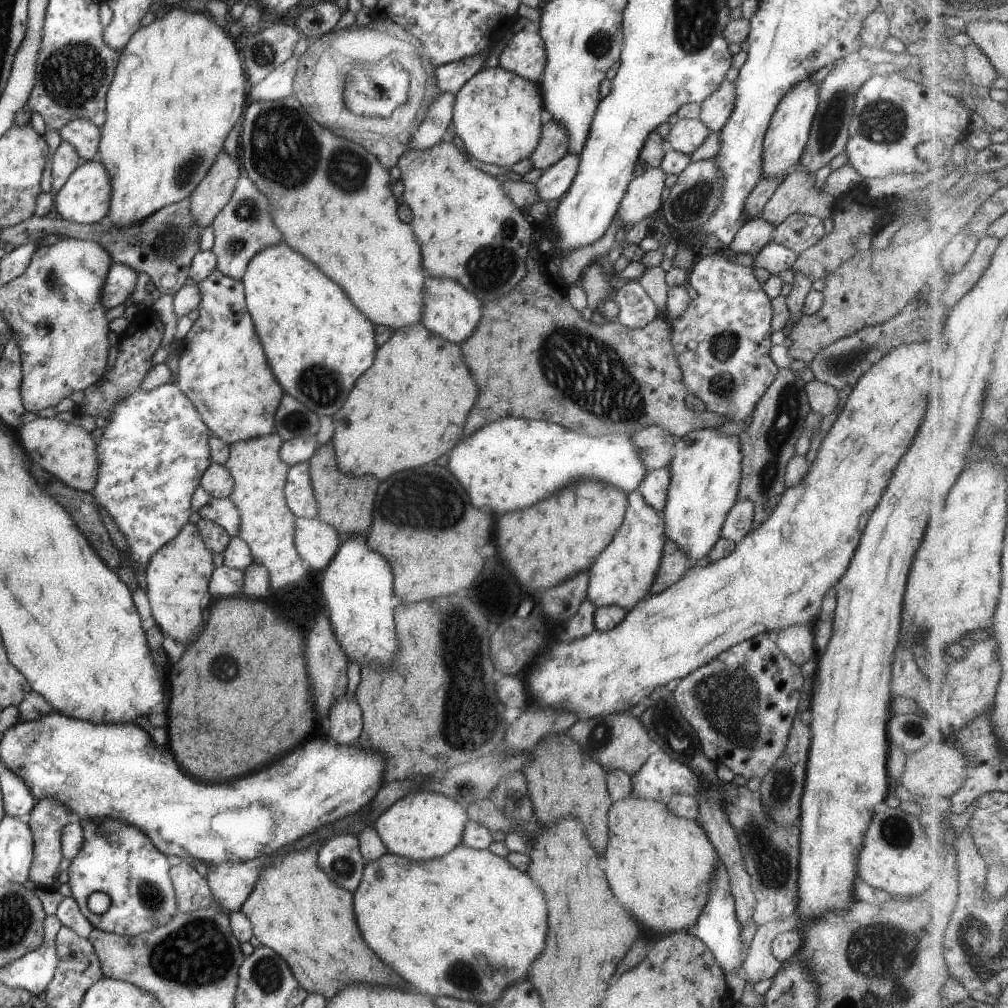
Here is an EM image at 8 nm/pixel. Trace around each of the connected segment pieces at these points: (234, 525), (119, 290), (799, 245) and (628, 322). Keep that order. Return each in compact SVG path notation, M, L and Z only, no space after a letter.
M212 497L204 507L199 508L198 512L201 518L211 520L225 528L231 537L238 537L241 514L230 497Z
M112 262L101 293L103 305L108 311L119 304L128 304L134 292L138 271L120 263Z
M794 213L776 227L773 241L799 255L814 246L827 232L828 224L820 217Z
M630 279L629 282L626 282L617 292L616 302L619 306L619 313L616 316L616 320L631 329L644 328L654 318L660 316L658 307L652 302L652 299L648 296L644 288L642 288L639 279Z

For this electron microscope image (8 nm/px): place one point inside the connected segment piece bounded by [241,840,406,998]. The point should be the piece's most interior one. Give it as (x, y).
(317, 936)

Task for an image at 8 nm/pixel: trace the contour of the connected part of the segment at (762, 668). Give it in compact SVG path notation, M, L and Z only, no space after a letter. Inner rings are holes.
M762 633L753 636L751 639L745 640L736 646L730 647L722 654L719 654L714 660L708 664L701 666L687 674L679 685L675 688L675 699L680 709L680 712L689 720L692 728L698 733L699 739L703 746L707 749L709 757L718 764L726 765L730 770L734 771L735 776L744 776L749 781L752 778L763 777L775 764L776 761L782 756L786 748L790 733L791 726L795 715L798 710L798 703L801 700L802 691L805 689L805 678L802 675L800 667L795 665L785 654L778 648L776 640L774 640L772 633Z

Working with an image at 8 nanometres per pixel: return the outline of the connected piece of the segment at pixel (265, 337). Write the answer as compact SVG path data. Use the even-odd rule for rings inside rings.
M284 242L267 246L255 254L241 281L245 286L246 304L255 331L261 338L268 364L285 394L294 397L319 417L338 412L354 388L354 382L374 364L377 351L375 324L358 312L359 308L340 286L326 278L326 274L322 274L302 254L290 250Z

